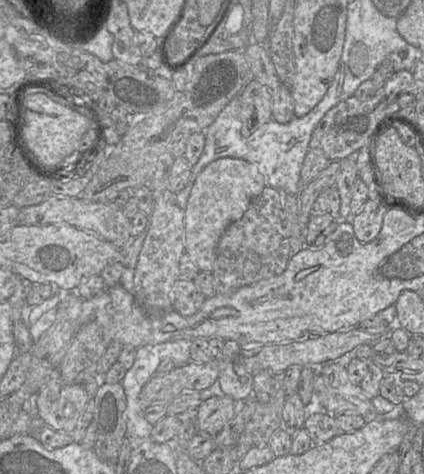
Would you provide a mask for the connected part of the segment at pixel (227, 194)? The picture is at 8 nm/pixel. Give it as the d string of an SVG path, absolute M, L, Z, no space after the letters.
M225 157L209 163L197 176L189 195L185 214L185 252L200 271L212 272L220 238L225 229L239 220L252 200L267 186L258 168L242 159Z

